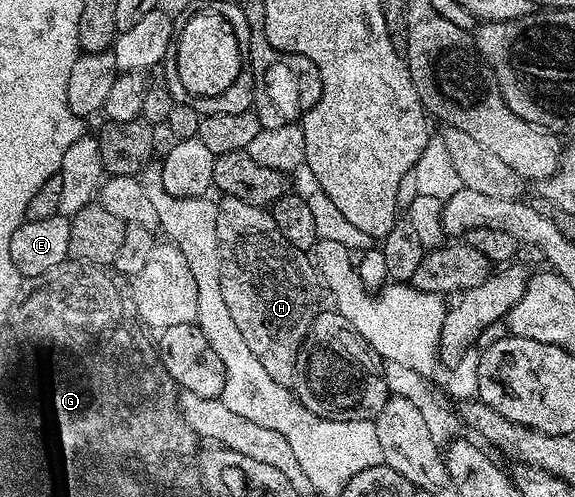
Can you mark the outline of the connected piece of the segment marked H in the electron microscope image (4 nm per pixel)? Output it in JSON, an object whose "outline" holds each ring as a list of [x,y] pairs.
{"outline":[[[221,196],[216,205],[215,238],[219,242],[223,302],[227,302],[239,334],[267,374],[275,382],[290,385],[298,360],[295,348],[304,342],[319,311],[319,275],[314,261],[279,234],[272,211],[230,196]]]}

